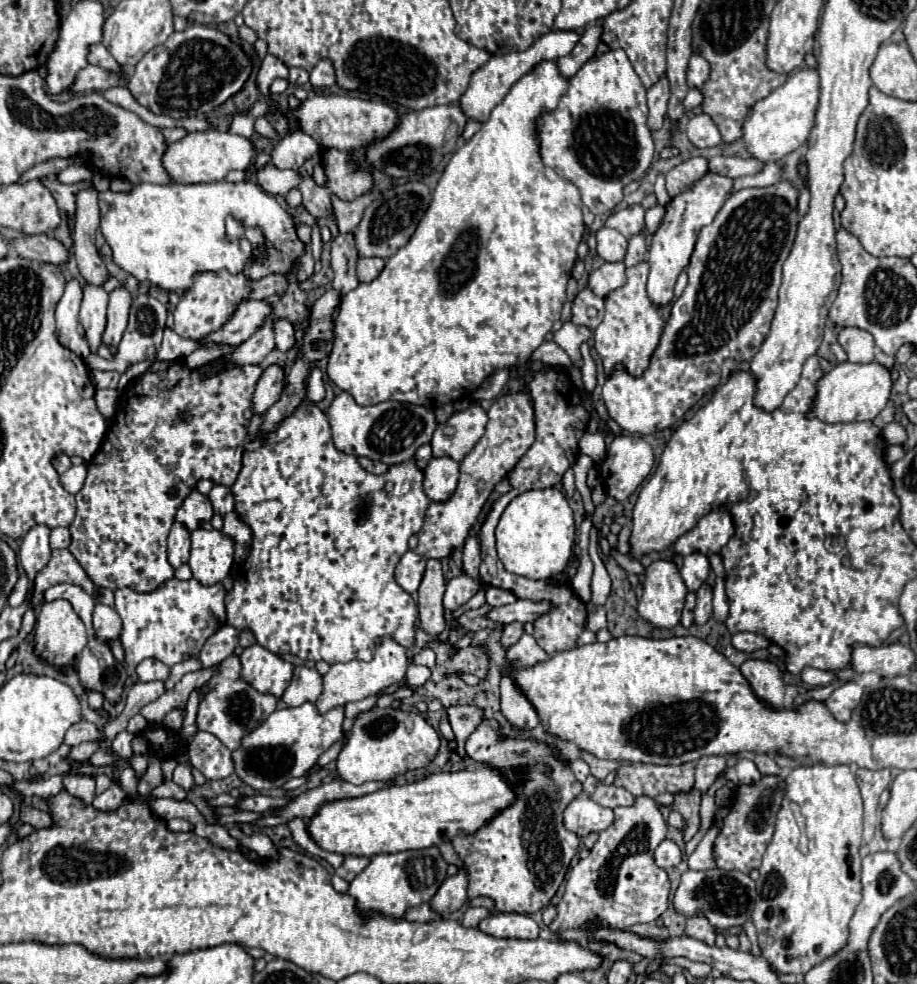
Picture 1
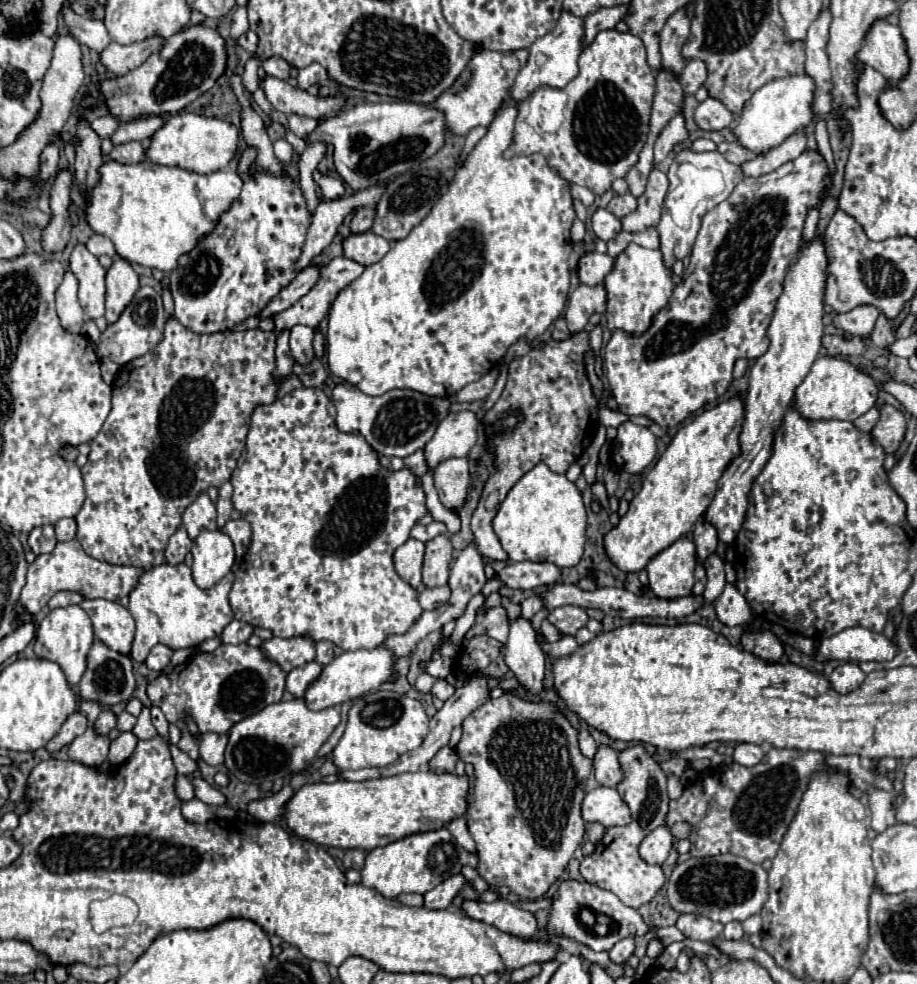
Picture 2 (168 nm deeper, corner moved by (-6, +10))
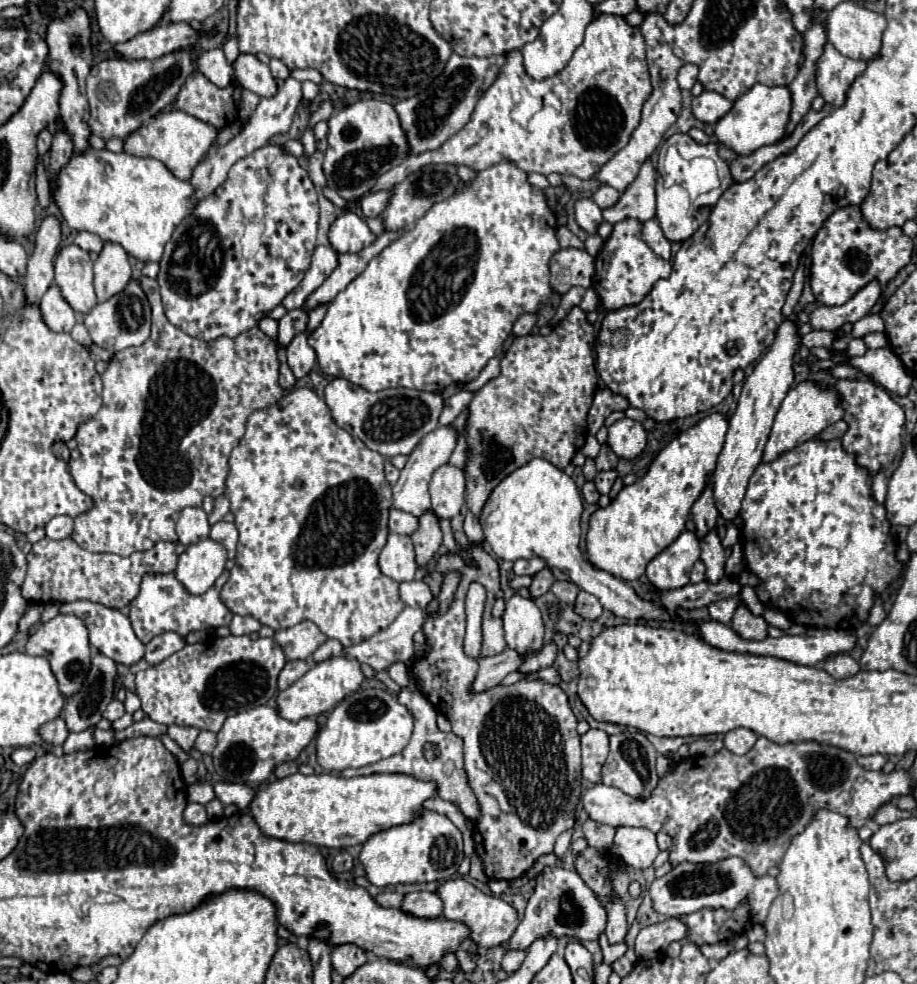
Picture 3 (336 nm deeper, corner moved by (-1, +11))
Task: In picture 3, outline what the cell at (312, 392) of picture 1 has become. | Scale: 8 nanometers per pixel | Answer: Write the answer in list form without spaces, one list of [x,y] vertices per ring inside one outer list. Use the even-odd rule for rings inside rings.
[[[318,306],[316,310],[312,310],[312,312],[310,312],[310,316],[308,316],[306,332],[314,332],[314,330],[320,326],[320,322],[322,322],[324,314],[326,314],[326,306]]]

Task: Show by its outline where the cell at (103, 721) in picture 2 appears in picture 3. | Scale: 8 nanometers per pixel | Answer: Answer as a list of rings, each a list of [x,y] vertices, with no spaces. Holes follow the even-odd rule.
[[[112,700],[112,702],[108,704],[108,708],[104,710],[104,714],[102,714],[102,718],[110,720],[110,722],[114,722],[114,720],[120,718],[120,716],[124,716],[124,704],[122,704],[120,700]]]

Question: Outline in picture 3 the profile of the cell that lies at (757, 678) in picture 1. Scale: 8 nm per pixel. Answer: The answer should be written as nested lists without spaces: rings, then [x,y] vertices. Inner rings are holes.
[[[744,604],[738,606],[738,610],[736,610],[730,626],[744,640],[764,640],[768,636],[768,624],[764,622],[764,618],[754,616]]]

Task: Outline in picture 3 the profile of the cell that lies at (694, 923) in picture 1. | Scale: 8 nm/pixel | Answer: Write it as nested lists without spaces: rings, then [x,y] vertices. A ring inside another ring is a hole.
[[[668,918],[664,922],[642,928],[634,950],[640,960],[648,960],[654,958],[654,954],[664,952],[670,942],[680,942],[684,938],[688,938],[688,926],[678,918]]]

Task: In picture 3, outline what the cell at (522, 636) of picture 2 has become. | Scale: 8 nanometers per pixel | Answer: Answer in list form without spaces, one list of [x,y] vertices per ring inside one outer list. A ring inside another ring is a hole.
[[[514,594],[506,602],[504,636],[508,648],[520,656],[532,656],[544,646],[544,624],[534,600]]]

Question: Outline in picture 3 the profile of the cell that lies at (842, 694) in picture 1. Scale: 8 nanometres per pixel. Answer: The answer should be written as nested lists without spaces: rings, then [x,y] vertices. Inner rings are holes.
[[[838,654],[838,656],[830,656],[824,666],[822,666],[832,678],[850,678],[854,674],[860,672],[858,662],[850,656],[850,654]]]

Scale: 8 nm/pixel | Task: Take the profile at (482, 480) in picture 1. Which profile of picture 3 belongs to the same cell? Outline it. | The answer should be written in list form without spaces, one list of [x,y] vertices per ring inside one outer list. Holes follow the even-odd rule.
[[[392,508],[392,510],[390,510],[388,528],[390,528],[390,532],[412,536],[412,534],[418,530],[418,518],[416,518],[416,516],[410,516],[408,512],[402,512],[402,510]]]

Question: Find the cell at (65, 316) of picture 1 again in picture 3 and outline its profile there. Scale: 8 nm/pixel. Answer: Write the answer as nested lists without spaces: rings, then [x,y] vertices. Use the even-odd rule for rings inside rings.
[[[52,284],[48,292],[42,296],[40,310],[48,328],[54,332],[70,332],[76,324],[76,314],[70,308],[70,304],[64,300],[62,290],[56,284]]]

